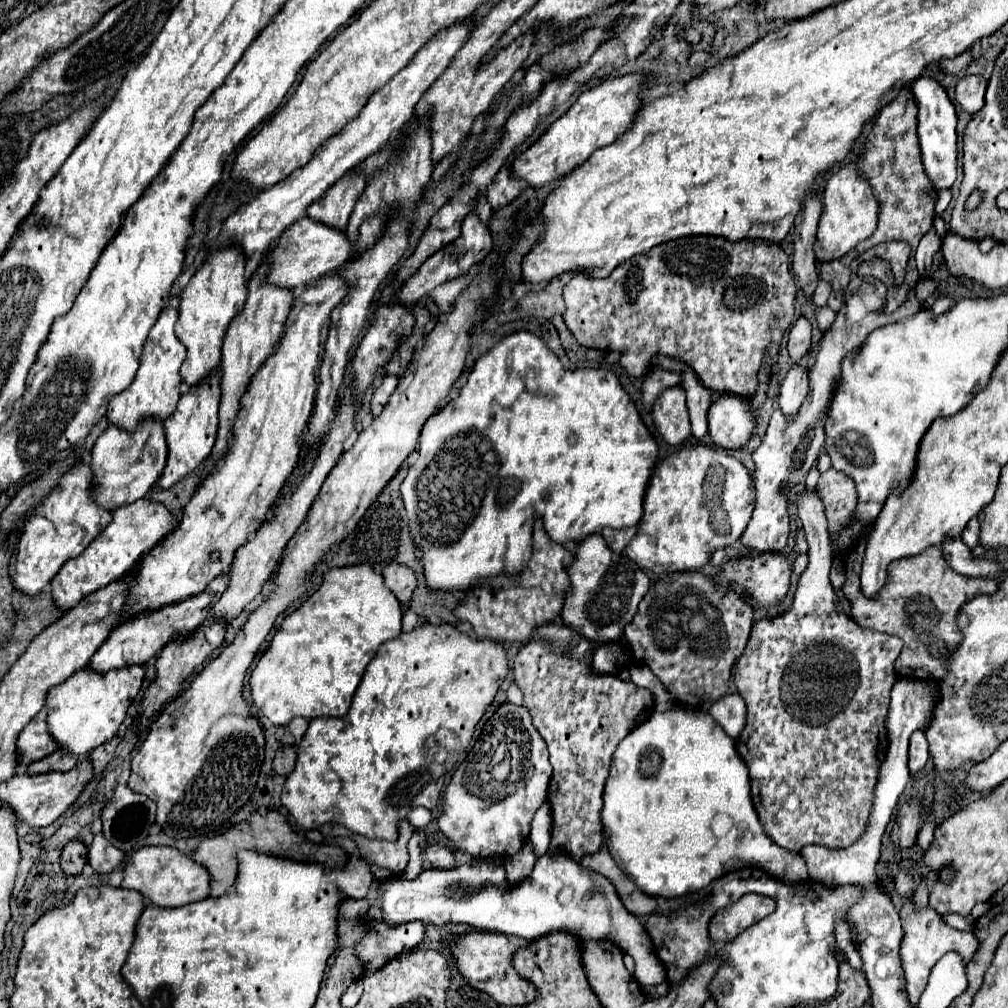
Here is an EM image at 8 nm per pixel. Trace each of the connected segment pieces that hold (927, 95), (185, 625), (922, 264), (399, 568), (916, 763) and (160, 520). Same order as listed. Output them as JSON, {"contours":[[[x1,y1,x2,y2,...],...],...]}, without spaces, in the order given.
{"contours":[[[920,77,912,83,912,91,918,105,918,139,922,149,922,163,926,175,934,183,936,190,950,189,958,177,956,173,956,111,952,101,948,99,942,85,930,77]],[[228,573,216,577,206,587,206,591,202,591,200,595,188,597,186,601,172,605,172,607,164,607,160,611,140,615,140,617,116,627,108,635,108,639,100,645,100,649,94,653,88,667,98,673,106,673,110,669,120,669,120,667,128,667,128,665,144,665,148,659,158,655,166,643,170,643,178,637,192,635,206,621,206,617,210,613,210,605,214,605,220,599,220,595,226,591,226,587,228,587]],[[932,226,921,239,915,253,916,266,921,277,930,275,933,256,941,250,941,246,941,239]],[[392,563,384,567,384,583,386,587,398,597,400,603,408,603,412,599,412,593,416,589,416,573,400,563]],[[916,731,910,737,910,759,908,759,910,773,922,771,924,765,926,765,926,761,928,761,928,757,930,757,930,753,928,753,926,735,924,735,924,731]],[[140,499,130,505,114,509,112,523,88,545,82,555,66,561,58,575,52,579,52,597,60,609,72,609,78,601,96,589,102,589,132,571,138,557,142,559,166,535,178,527,178,519,162,505,150,499]]]}

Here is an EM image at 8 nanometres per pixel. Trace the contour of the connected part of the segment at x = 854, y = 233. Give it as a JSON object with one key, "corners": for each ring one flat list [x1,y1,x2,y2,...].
{"corners":[[848,163,834,171,826,181,822,191,822,215,816,231,814,253,818,263,834,261,852,251,860,241,868,239,878,225,878,201,872,193,870,183,866,185,866,177,862,175,858,163]]}

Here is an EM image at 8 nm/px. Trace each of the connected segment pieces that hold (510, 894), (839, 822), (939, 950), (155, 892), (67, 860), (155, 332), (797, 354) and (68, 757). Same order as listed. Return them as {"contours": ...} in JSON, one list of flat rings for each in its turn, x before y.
{"contours":[[[544,855,542,859,536,861,536,867,530,873,530,877,516,887,510,887,506,883,504,859,474,859,454,869,426,869,414,881,406,881,406,879,382,881,380,893,382,893,382,917,388,927,398,927,416,919,432,925,468,923,482,931,516,935,528,941,536,941,538,937,544,937,554,931,568,931,580,939,608,939,616,943,624,953,632,955,635,961,634,979,642,987,652,987,666,981,666,969,660,965,660,959,654,953,646,929,642,927,638,917,628,913,622,901,614,895,614,885,610,885,606,877,584,869,580,863,564,855,558,855,556,859]],[[804,487,798,497,798,515,808,541,808,567,798,581,794,605,776,619,758,621,736,663,738,695,746,701,748,719,736,749,750,769,752,801,764,833,780,847,800,851,806,845,850,847,866,829,872,809,878,771,886,753,886,713,890,689,896,681,894,661,902,641,872,629,862,629,832,603,834,587,828,573,832,563,830,533,824,505,816,489]],[[904,899,902,909,900,909,900,921,902,921,902,931,904,931,902,941,900,941,900,959,902,959,904,979,906,979,906,991,908,991,908,1001,916,1005,928,983,930,971,938,963,938,959,948,951,956,951,962,957,962,961,968,963,978,949,978,939,974,937,974,933,956,931,948,927,942,915,938,915,932,907,916,909,912,905,912,899]],[[144,847,128,859,128,863,124,867,122,887,140,891,142,895,146,895,146,899,152,905,182,907,186,903,202,901,208,897,210,875,208,875,206,867,194,863,190,857,182,855,174,847]],[[74,839,74,841,66,843,66,847,62,849,62,861,60,861,62,871,66,875,82,873,82,867,86,865,86,853,88,853,88,849,82,841]],[[166,307,160,313,156,325,152,327,152,331,146,339,146,345,144,345,144,351,140,357,140,367,138,367,134,381,130,383,128,389,124,389,122,393,118,393,110,399,106,417,112,425,132,431,132,429,136,429,136,425,142,419,156,417,156,419,164,421,174,413,176,403,180,399,180,383,182,383,180,365,186,359,186,347,174,335,176,319,178,319,178,309,174,309,174,307]],[[800,317,792,325,792,329,788,333,786,349,788,349,794,363,798,363,808,353,808,349,810,349,810,331,812,331,812,327,810,327,810,321,806,317]],[[58,749,52,755,30,763,26,769,30,775,38,775,38,773,48,773,48,771,70,771,76,763,78,763,78,757,74,757,72,753,66,753,64,749]]]}

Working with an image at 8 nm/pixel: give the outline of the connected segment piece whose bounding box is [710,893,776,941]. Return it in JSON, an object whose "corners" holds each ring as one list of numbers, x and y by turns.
{"corners":[[746,893,736,903,720,909,710,921,710,937,714,941,732,941,744,929,762,921,776,909,776,903,758,893]]}

